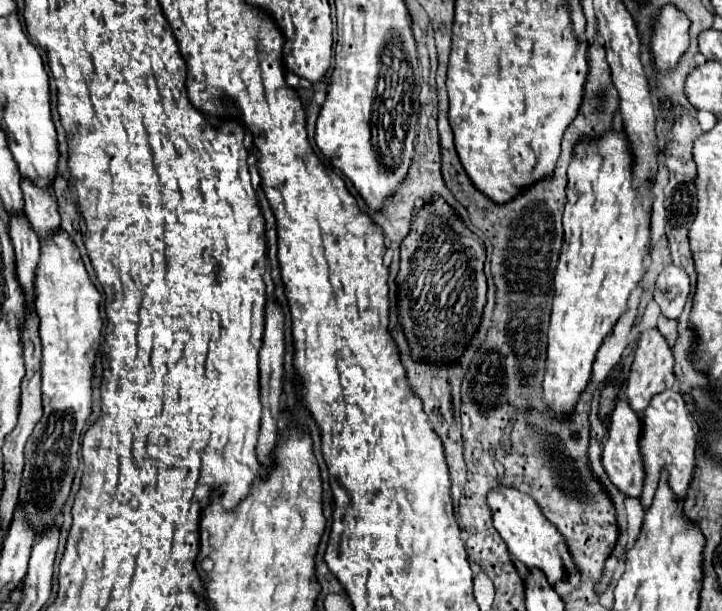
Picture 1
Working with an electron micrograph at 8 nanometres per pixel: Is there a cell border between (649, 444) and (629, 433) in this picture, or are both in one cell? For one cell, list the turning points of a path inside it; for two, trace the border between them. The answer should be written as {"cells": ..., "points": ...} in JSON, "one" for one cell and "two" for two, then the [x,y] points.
{"cells":"two","points":[[640,417],[641,422],[643,423],[643,429],[639,446],[641,462],[643,463],[645,473],[643,489],[641,490],[640,498]]}

